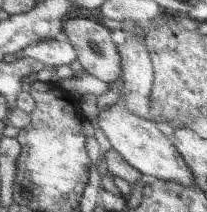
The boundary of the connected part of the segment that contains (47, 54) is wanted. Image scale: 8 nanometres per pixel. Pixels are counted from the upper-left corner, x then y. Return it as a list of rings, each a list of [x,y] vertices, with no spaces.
[[[59,37],[52,41],[39,41],[23,51],[26,57],[32,57],[52,70],[62,65],[72,65],[79,61],[76,46],[66,37]]]

